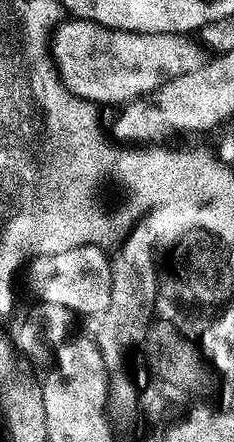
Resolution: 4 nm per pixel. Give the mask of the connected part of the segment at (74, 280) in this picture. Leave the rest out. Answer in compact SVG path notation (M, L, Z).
M81 245L59 253L38 255L29 262L30 289L39 302L68 307L76 315L82 315L86 301L90 305L104 307L110 302L110 262L107 250L101 245Z

